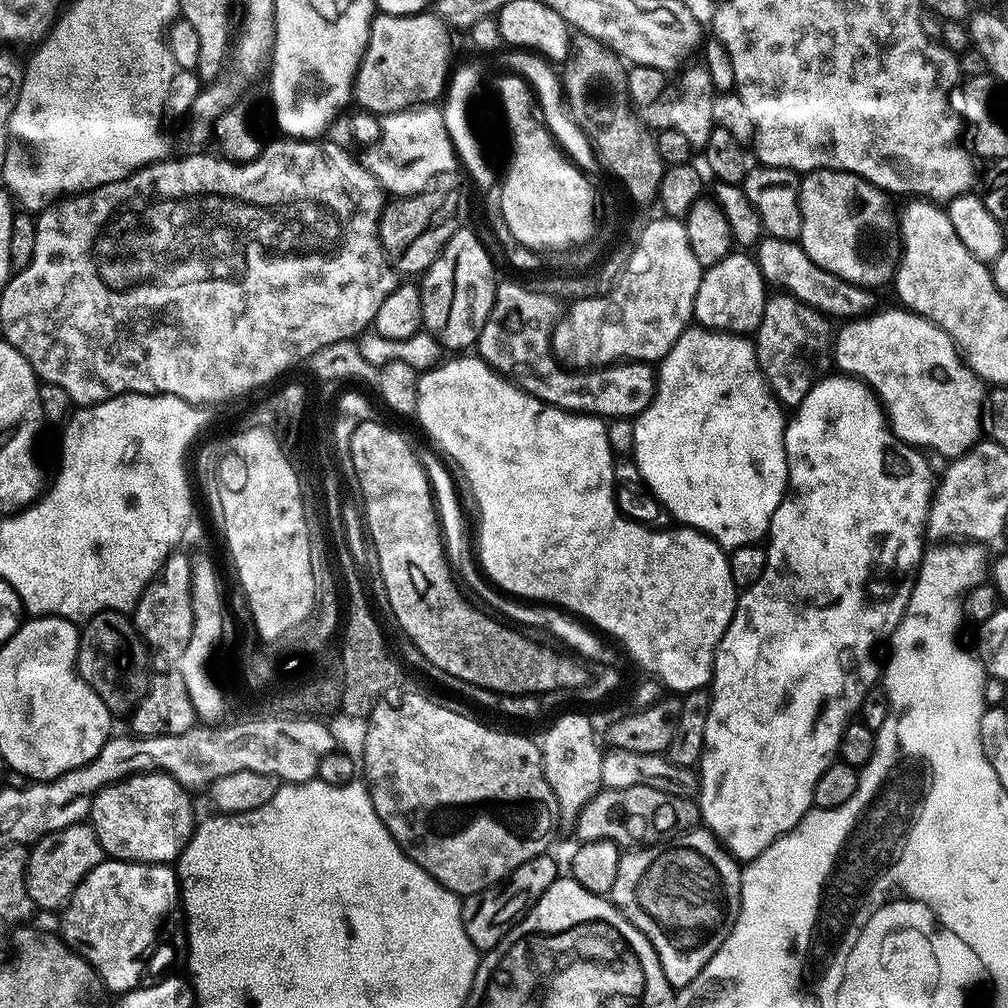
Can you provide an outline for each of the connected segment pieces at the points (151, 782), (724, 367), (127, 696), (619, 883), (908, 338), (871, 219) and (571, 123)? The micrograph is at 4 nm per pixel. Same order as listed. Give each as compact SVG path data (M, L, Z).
M159 770L137 772L134 776L127 776L125 780L106 785L92 797L90 813L92 829L96 832L105 857L133 864L168 864L175 861L188 845L188 839L198 823L198 816L192 813L192 800L188 796L191 796L189 789Z
M689 326L685 328L682 335L678 338L678 342L674 342L674 346L666 355L664 359L659 361L658 364L658 375L656 378L656 393L654 398L650 402L650 406L646 406L646 410L642 410L640 415L632 420L632 425L634 426L634 450L630 453L631 459L638 466L638 470L642 470L642 478L648 484L649 490L652 495L656 497L660 502L661 509L665 513L668 512L673 516L675 523L677 525L683 526L685 528L694 528L697 532L702 532L704 535L709 536L711 540L716 541L721 548L725 550L731 550L737 548L738 546L746 546L747 544L760 544L761 541L767 537L768 527L770 522L774 518L774 510L778 510L778 506L784 500L784 494L788 491L788 455L786 454L786 446L784 445L784 430L786 427L786 412L782 407L779 400L772 395L772 392L768 389L768 383L766 378L762 374L762 370L758 366L758 358L756 357L756 346L755 343L747 335L744 334L731 334L725 332L713 332L710 328L702 328L699 326Z
M100 612L80 628L76 671L113 714L131 713L150 683L150 653L135 623L122 612Z
M703 826L681 832L663 846L636 846L625 851L618 862L618 878L610 893L615 911L621 912L631 924L652 943L651 951L660 963L660 972L672 990L685 988L714 958L718 946L726 942L740 913L741 865L725 851L723 844Z
M903 306L895 307L885 312L873 310L843 321L839 325L841 328L837 327L834 332L831 359L843 375L855 376L875 392L888 417L888 427L899 440L947 458L965 455L982 440L980 415L984 409L986 385L968 369L952 339L938 325Z
M837 168L807 173L800 181L802 230L798 243L822 270L876 290L879 284L893 279L901 250L898 216L887 199L884 189Z
M513 49L508 51L504 62L515 75L523 76L533 88L533 93L537 99L537 107L541 119L548 127L548 131L552 134L553 139L560 144L564 154L572 161L572 163L587 175L594 176L594 173L601 171L601 164L592 144L588 140L588 136L577 126L576 121L572 119L571 113L567 110L566 97L563 93L563 83L561 77L552 70L553 65L544 59L539 53L535 53L527 49Z

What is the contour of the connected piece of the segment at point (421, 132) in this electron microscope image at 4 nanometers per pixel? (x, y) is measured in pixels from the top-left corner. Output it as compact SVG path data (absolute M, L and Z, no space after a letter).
M436 106L407 108L401 112L392 112L389 116L383 117L378 142L367 145L363 152L362 163L364 169L376 179L385 193L396 198L412 196L415 192L420 192L423 188L428 187L437 176L457 171L458 168L456 148L451 142L450 134L447 132L443 111Z

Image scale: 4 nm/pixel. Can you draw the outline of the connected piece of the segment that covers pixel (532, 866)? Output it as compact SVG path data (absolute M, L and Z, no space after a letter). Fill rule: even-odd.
M545 854L530 858L530 862L522 862L522 866L518 866L509 876L502 878L497 884L491 884L486 890L463 897L460 909L466 938L470 938L477 950L494 947L529 912L533 904L539 904L543 896L548 895L557 879L556 860L552 854Z

